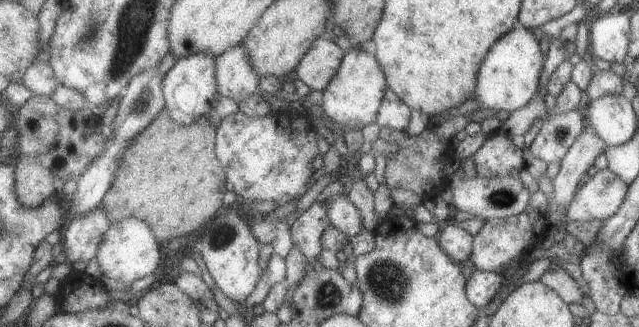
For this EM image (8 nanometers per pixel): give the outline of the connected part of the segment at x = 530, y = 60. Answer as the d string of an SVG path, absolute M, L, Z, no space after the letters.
M516 26L503 35L485 55L476 76L473 102L481 108L493 111L513 112L525 107L538 93L545 56L541 53L539 33L536 30Z

